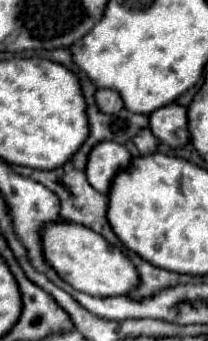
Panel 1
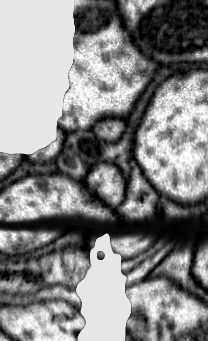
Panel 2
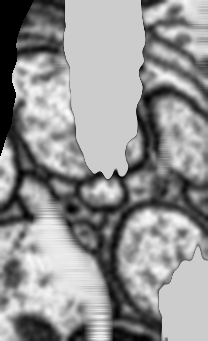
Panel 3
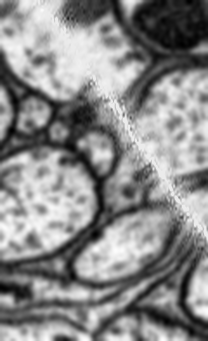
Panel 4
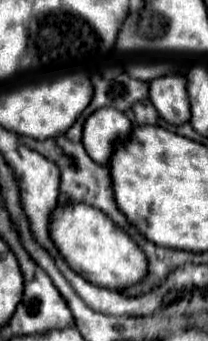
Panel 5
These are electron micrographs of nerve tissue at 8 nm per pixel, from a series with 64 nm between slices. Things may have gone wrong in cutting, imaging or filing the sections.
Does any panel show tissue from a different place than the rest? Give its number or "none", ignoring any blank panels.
none

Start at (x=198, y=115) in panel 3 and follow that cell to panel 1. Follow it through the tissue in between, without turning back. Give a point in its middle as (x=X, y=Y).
(x=85, y=261)

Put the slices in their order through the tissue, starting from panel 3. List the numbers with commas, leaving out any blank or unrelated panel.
3, 2, 4, 1, 5

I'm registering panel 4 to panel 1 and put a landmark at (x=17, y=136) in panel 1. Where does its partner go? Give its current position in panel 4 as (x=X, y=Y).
(x=197, y=145)

